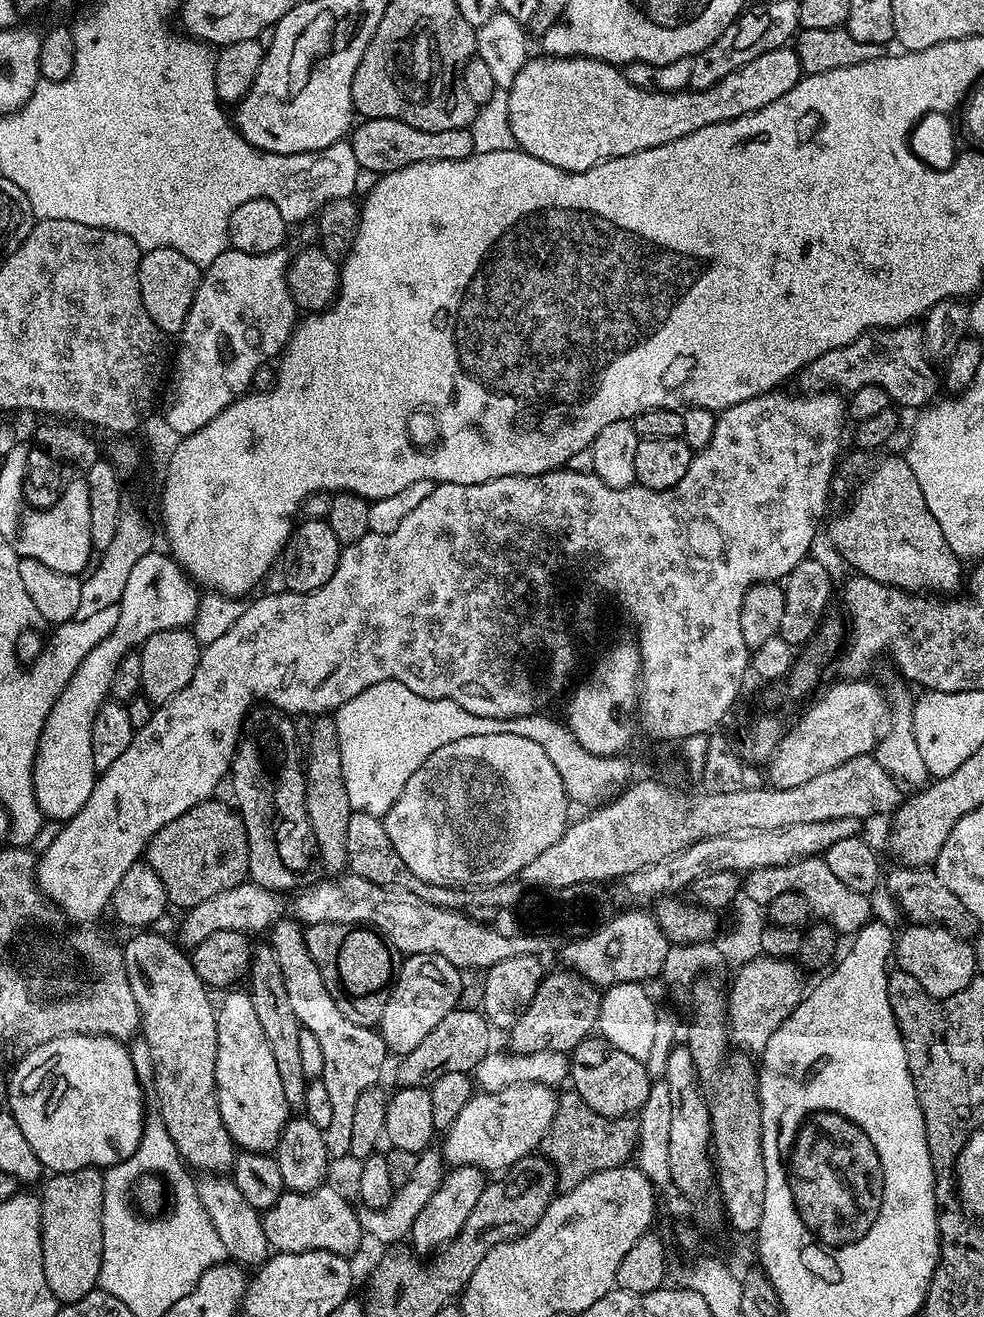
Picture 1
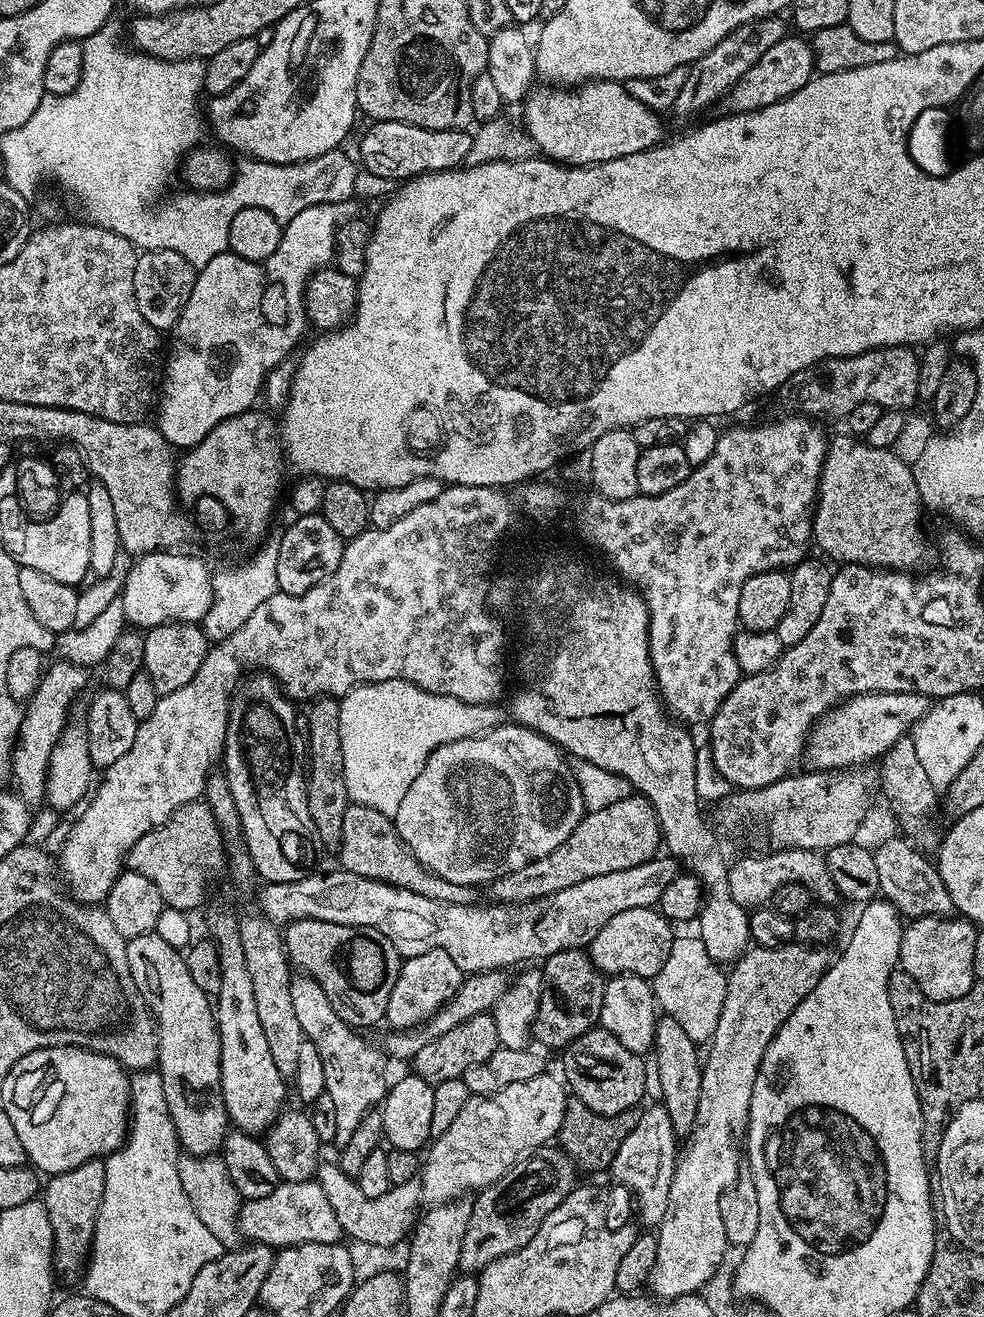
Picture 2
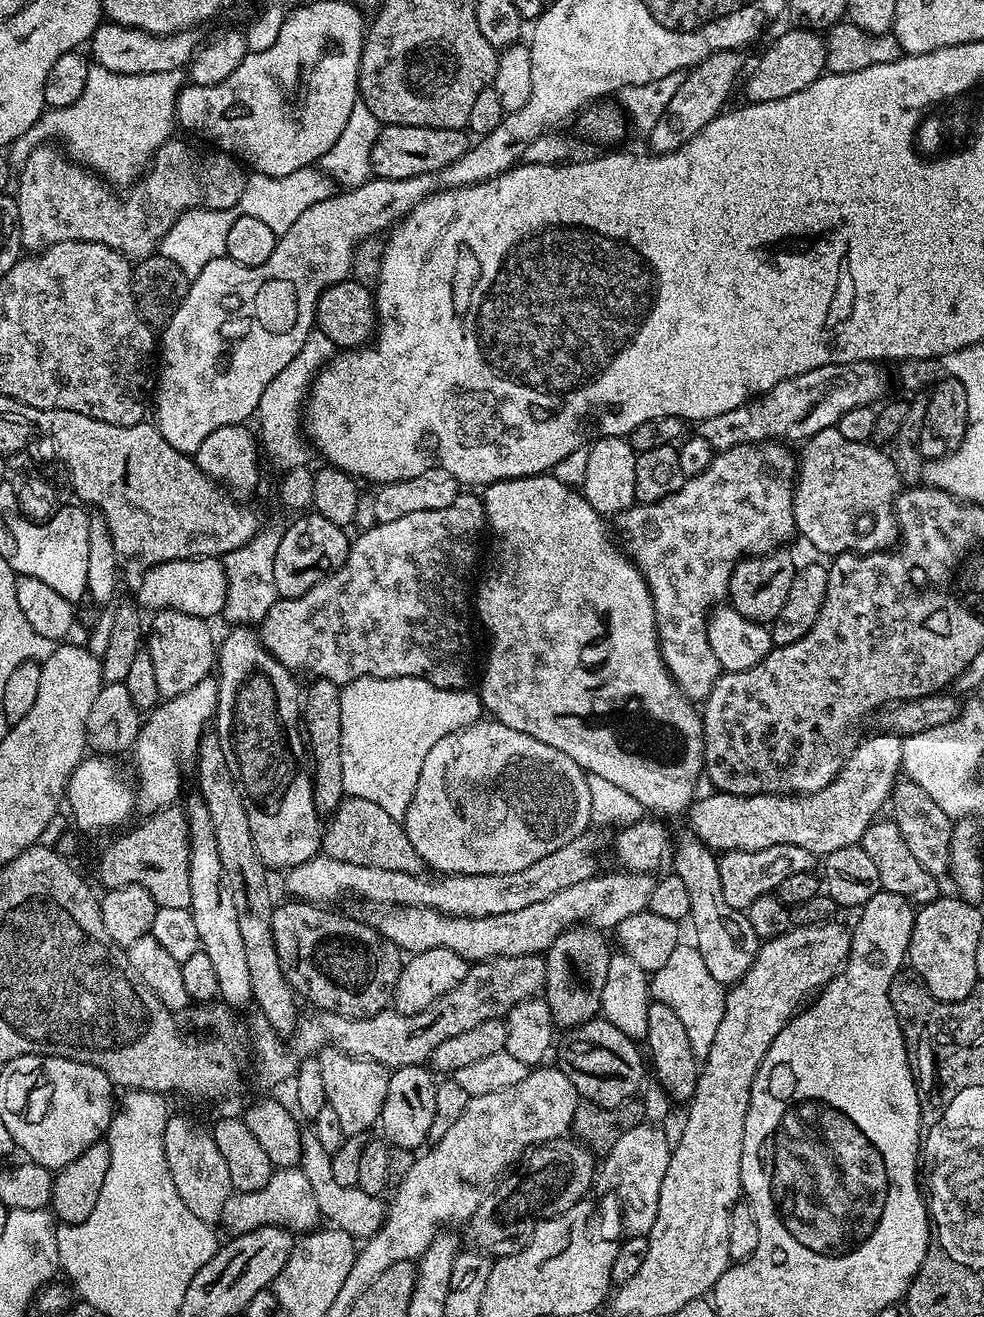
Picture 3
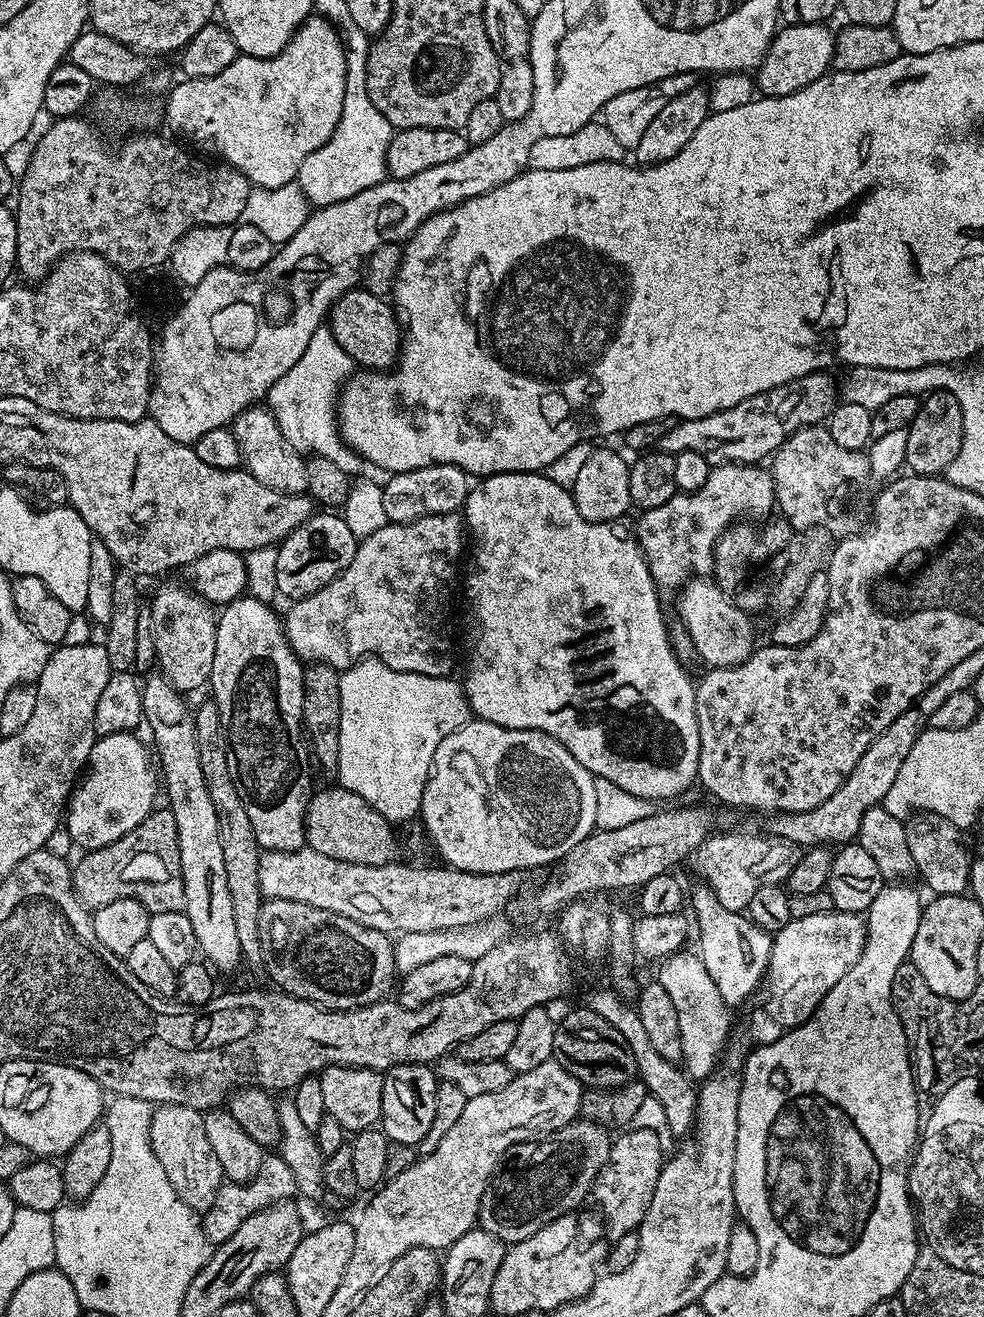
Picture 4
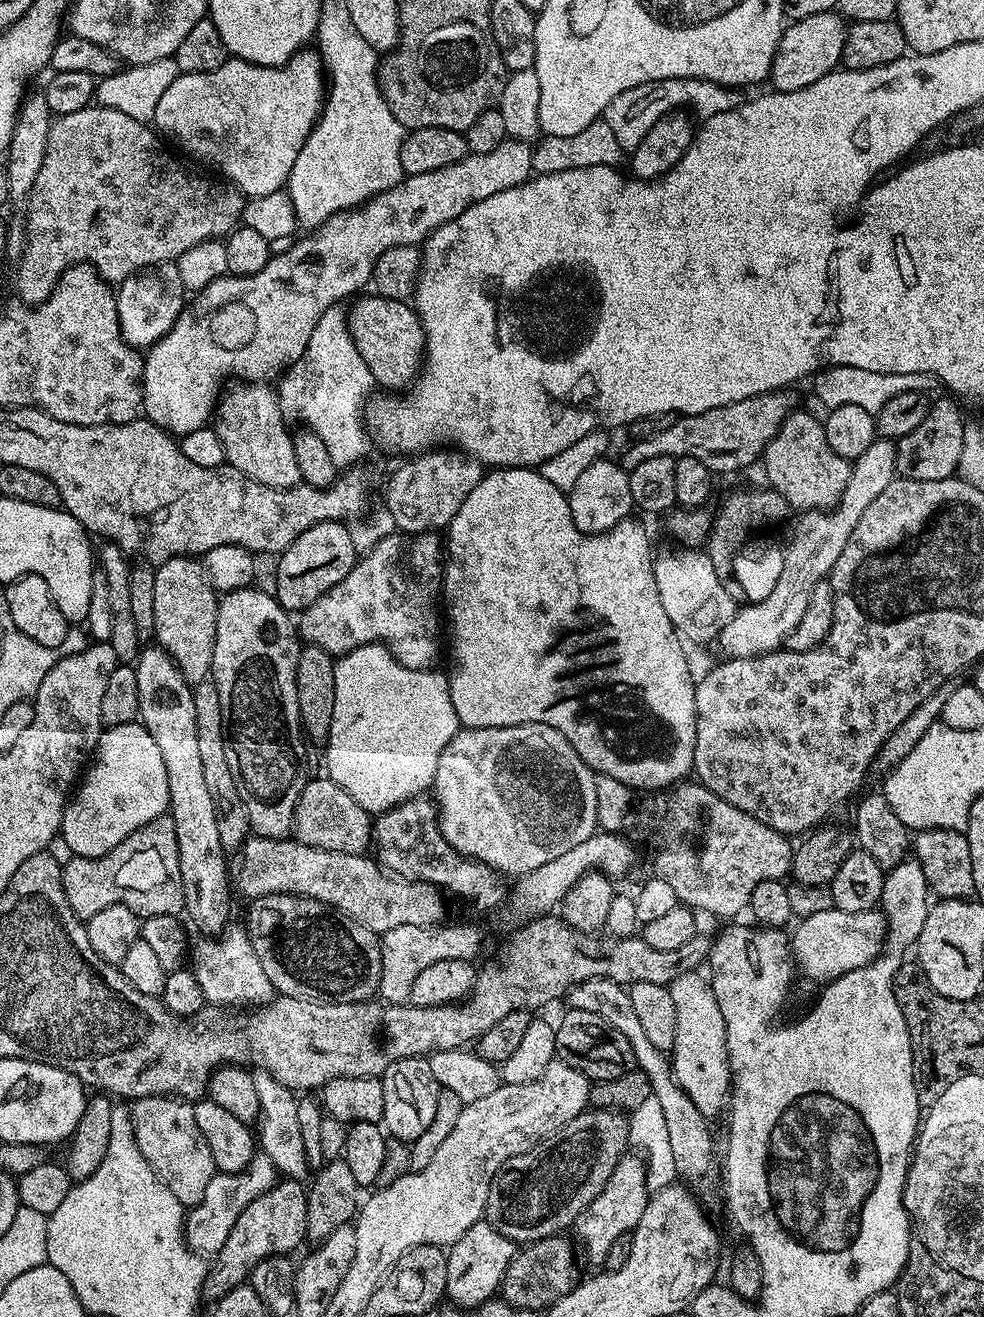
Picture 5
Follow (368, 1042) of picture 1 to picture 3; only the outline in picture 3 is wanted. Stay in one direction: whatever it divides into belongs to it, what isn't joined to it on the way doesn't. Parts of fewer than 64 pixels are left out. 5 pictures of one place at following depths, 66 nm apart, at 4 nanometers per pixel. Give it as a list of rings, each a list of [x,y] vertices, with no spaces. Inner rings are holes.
[[[331,1046],[323,1049],[318,1059],[322,1066],[322,1078],[326,1081],[328,1104],[338,1113],[345,1137],[367,1133],[367,1128],[379,1121],[382,1102],[386,1102],[390,1069],[377,1060],[351,1056]]]

